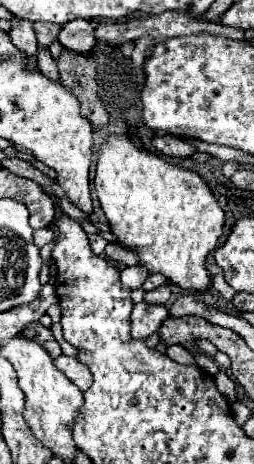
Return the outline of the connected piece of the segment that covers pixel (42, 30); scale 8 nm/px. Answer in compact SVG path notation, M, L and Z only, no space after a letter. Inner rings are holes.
M34 22L34 30L38 36L38 42L44 46L50 46L50 42L58 36L62 30L62 24L46 24L46 22Z

